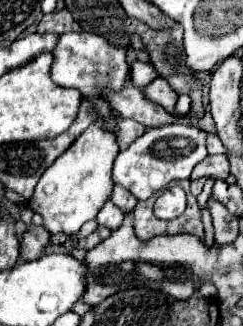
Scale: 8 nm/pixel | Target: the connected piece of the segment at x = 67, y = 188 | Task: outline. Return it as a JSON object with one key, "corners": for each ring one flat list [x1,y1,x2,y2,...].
{"corners":[[96,121,86,129,76,141,74,147,62,153,40,177,30,207,34,213,42,215,44,227,50,233,78,233,78,229,96,217,100,207,110,199,112,193,112,165,118,155,116,137,108,131,102,131,102,123]]}

